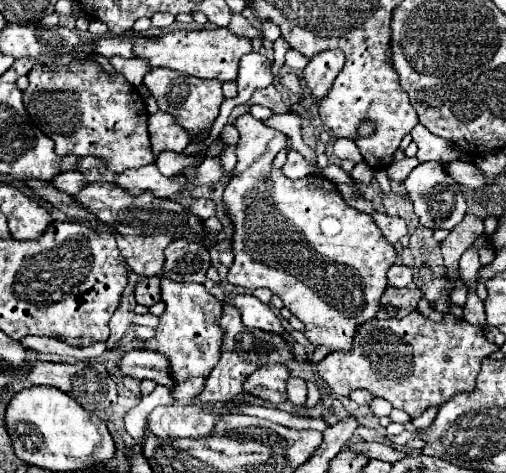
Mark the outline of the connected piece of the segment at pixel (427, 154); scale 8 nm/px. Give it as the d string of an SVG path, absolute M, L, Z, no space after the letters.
M420 122L412 128L410 134L412 134L412 140L418 144L416 158L420 162L428 162L428 160L434 160L434 162L454 162L462 154L460 148L456 148L456 144L448 144L448 140L444 140L440 136L434 136Z

